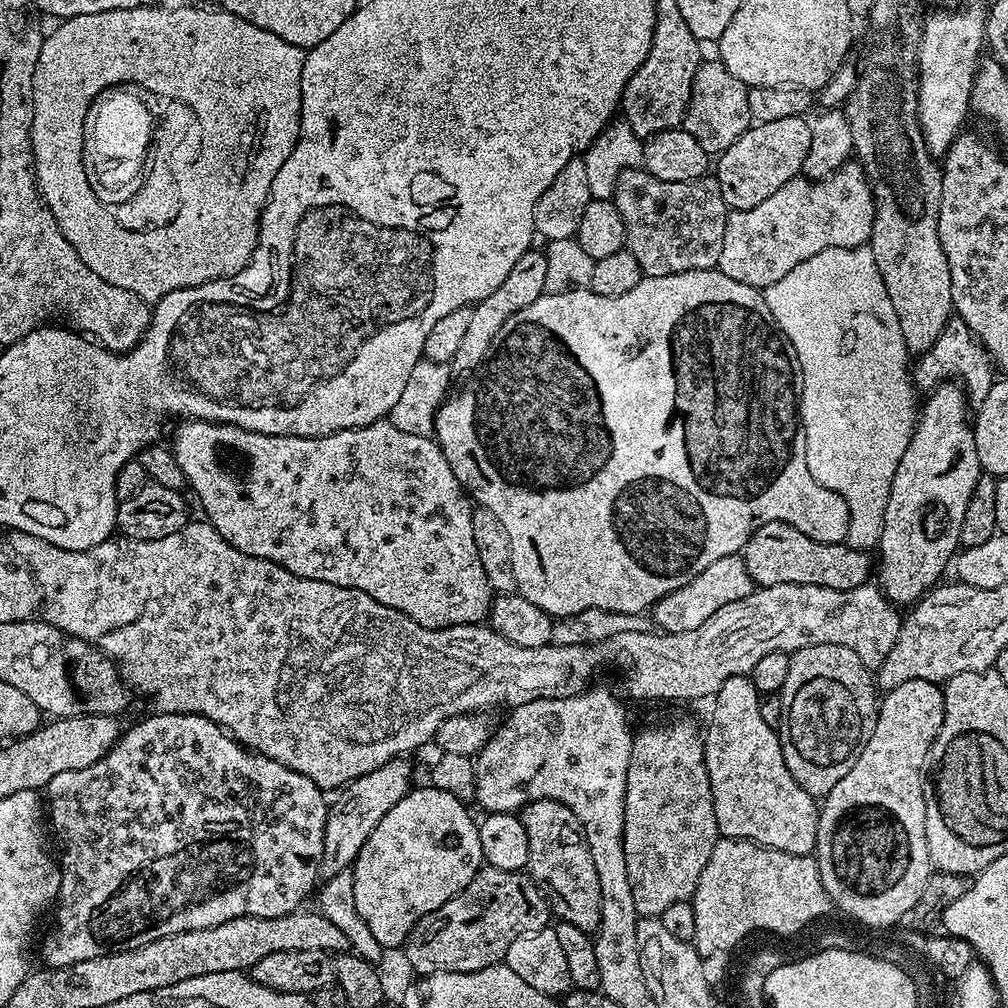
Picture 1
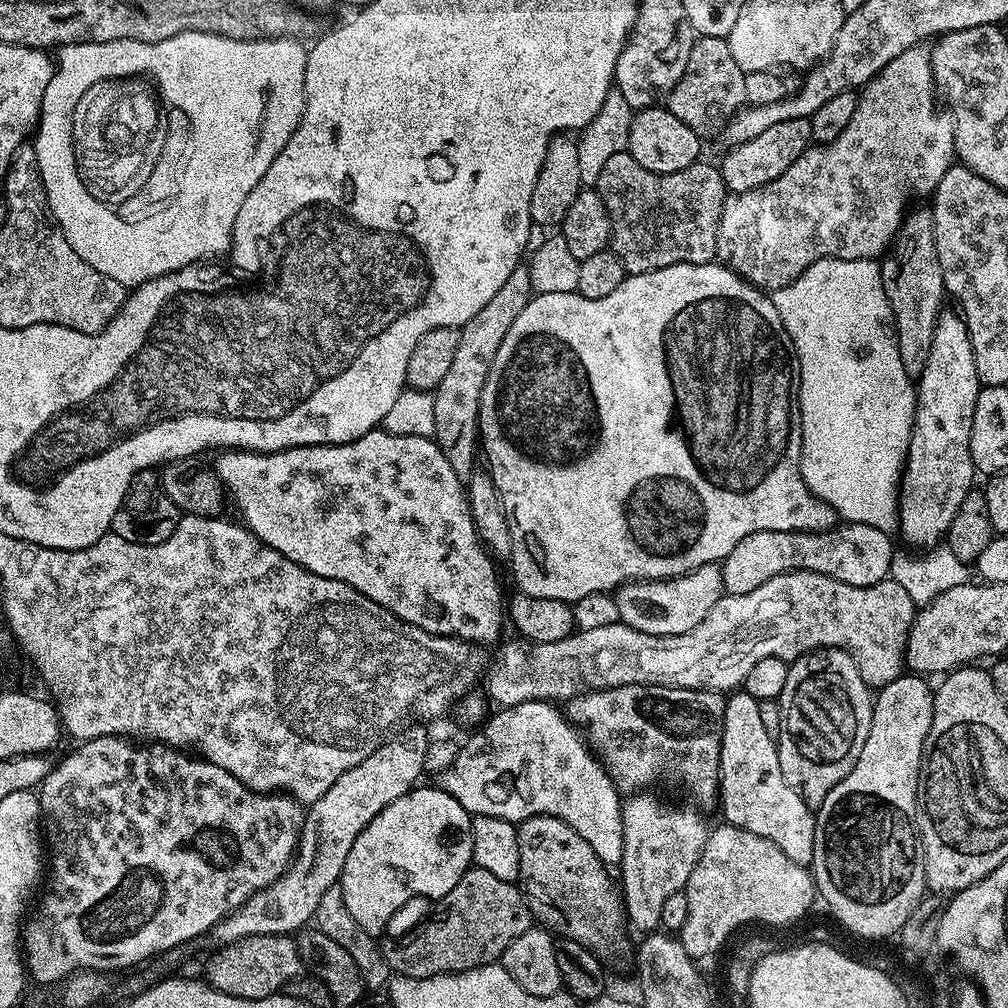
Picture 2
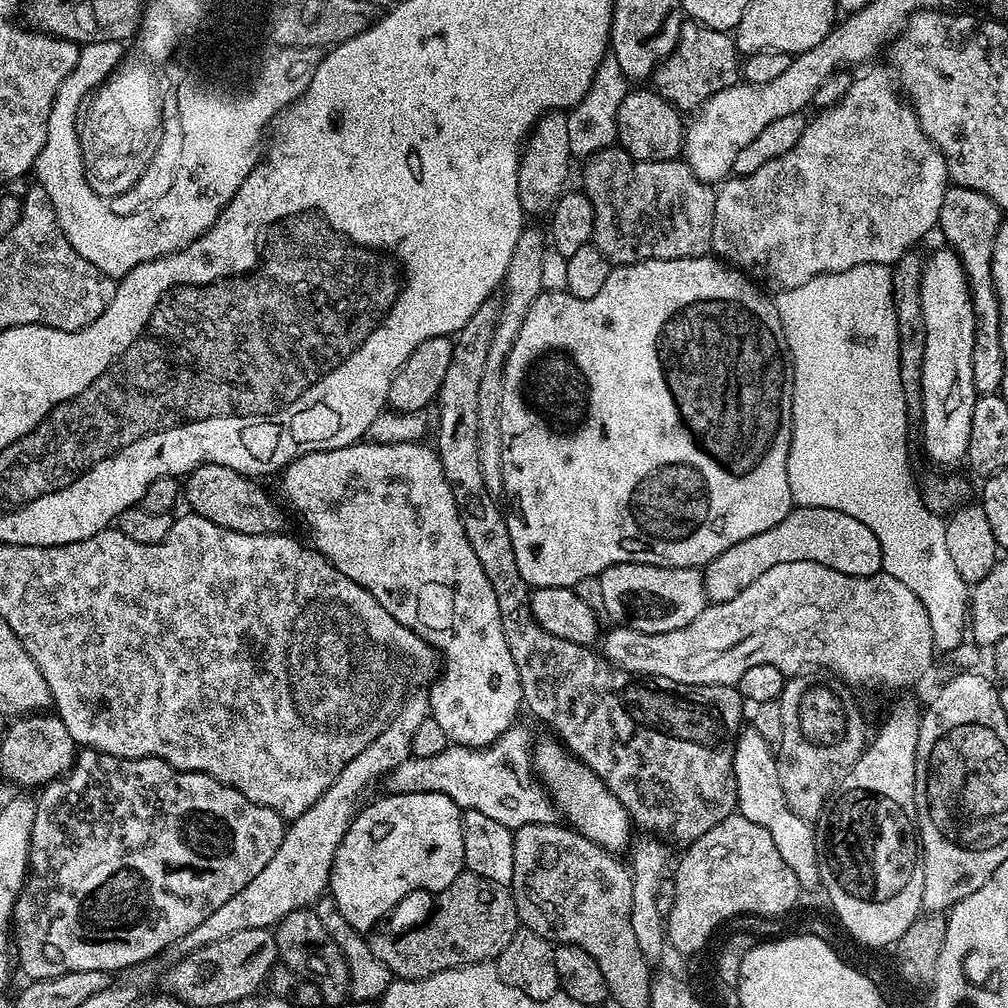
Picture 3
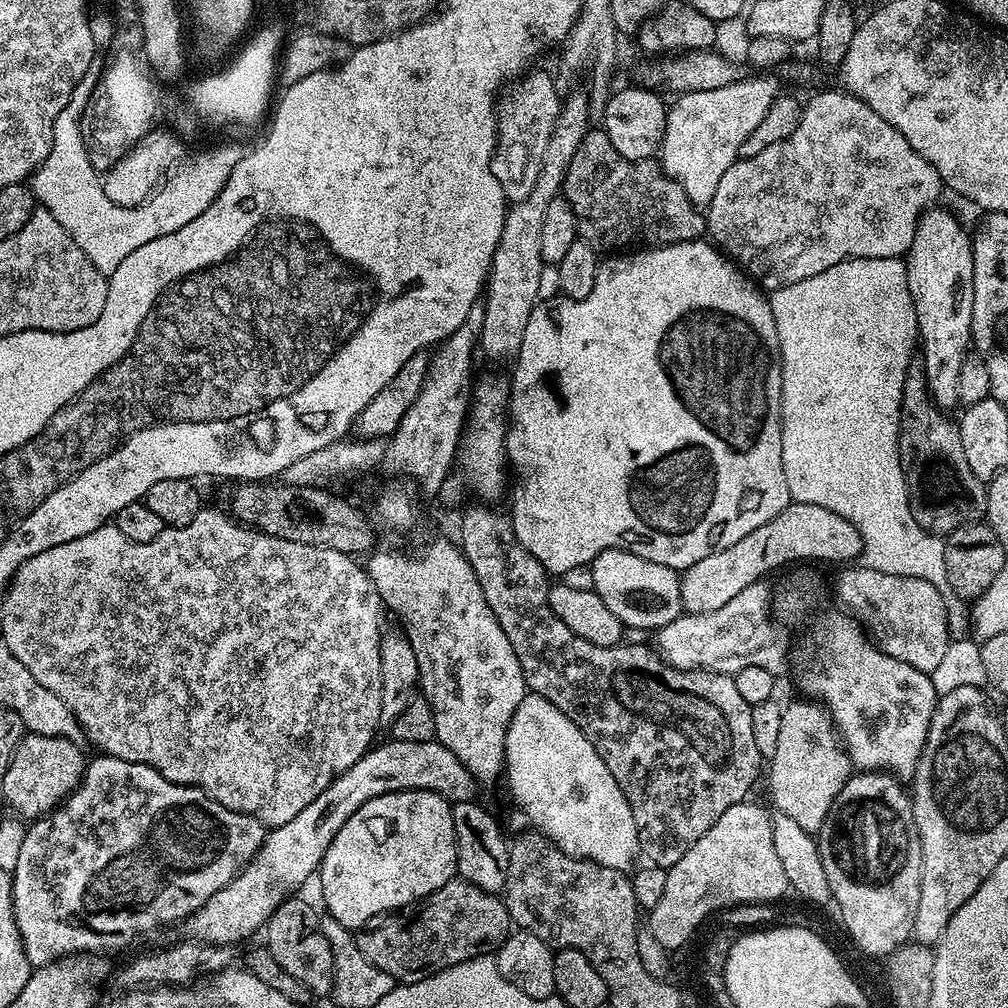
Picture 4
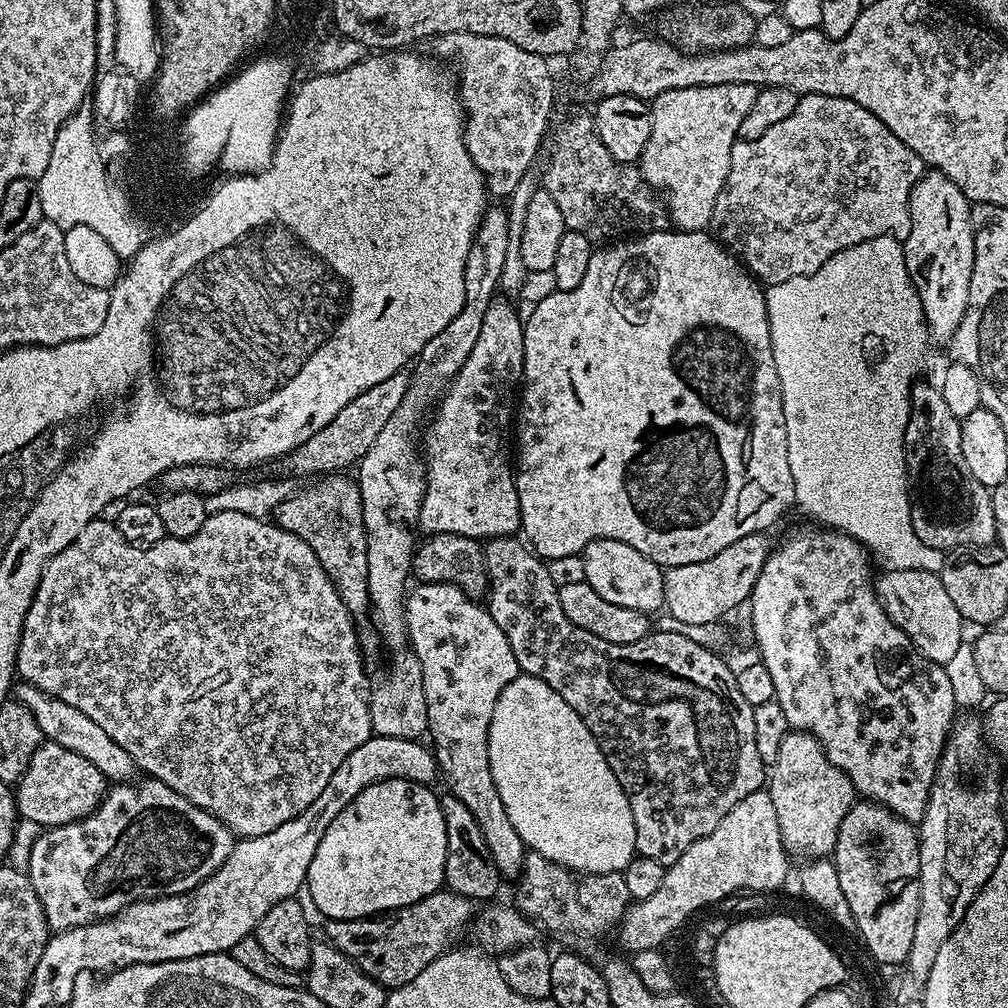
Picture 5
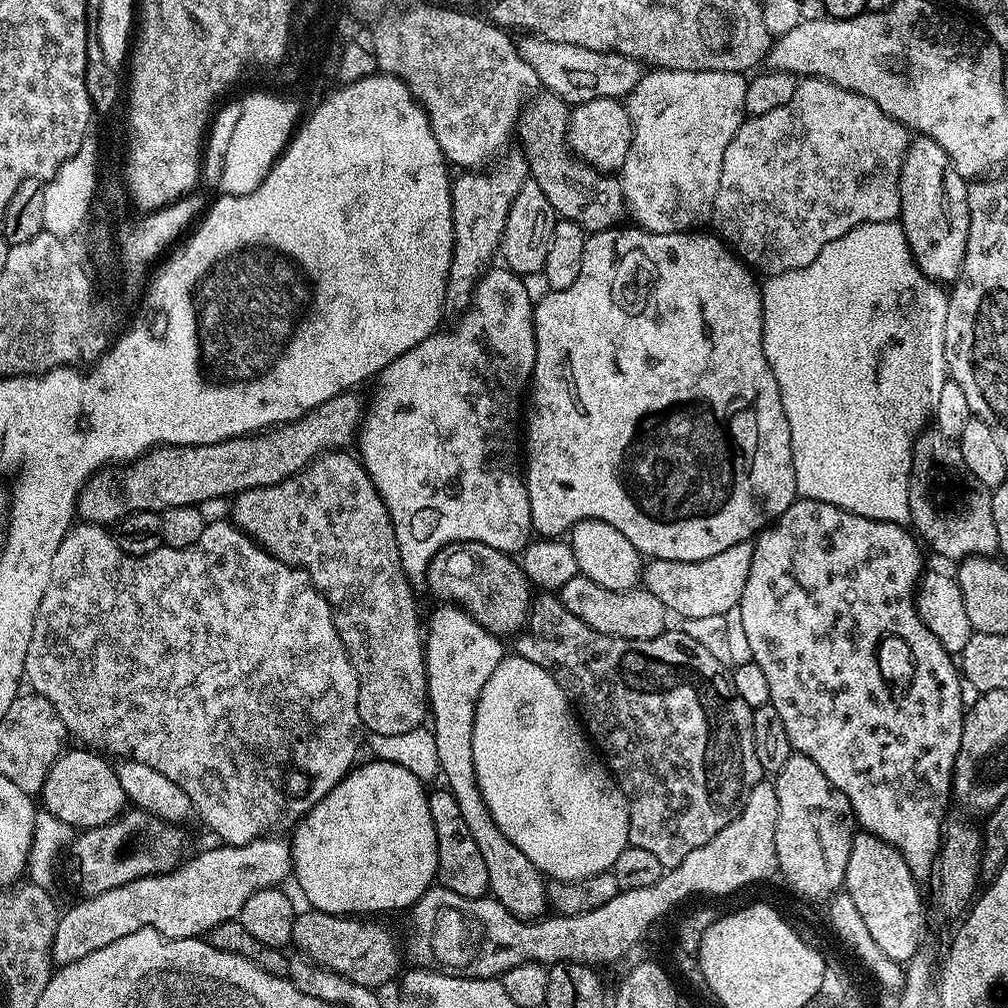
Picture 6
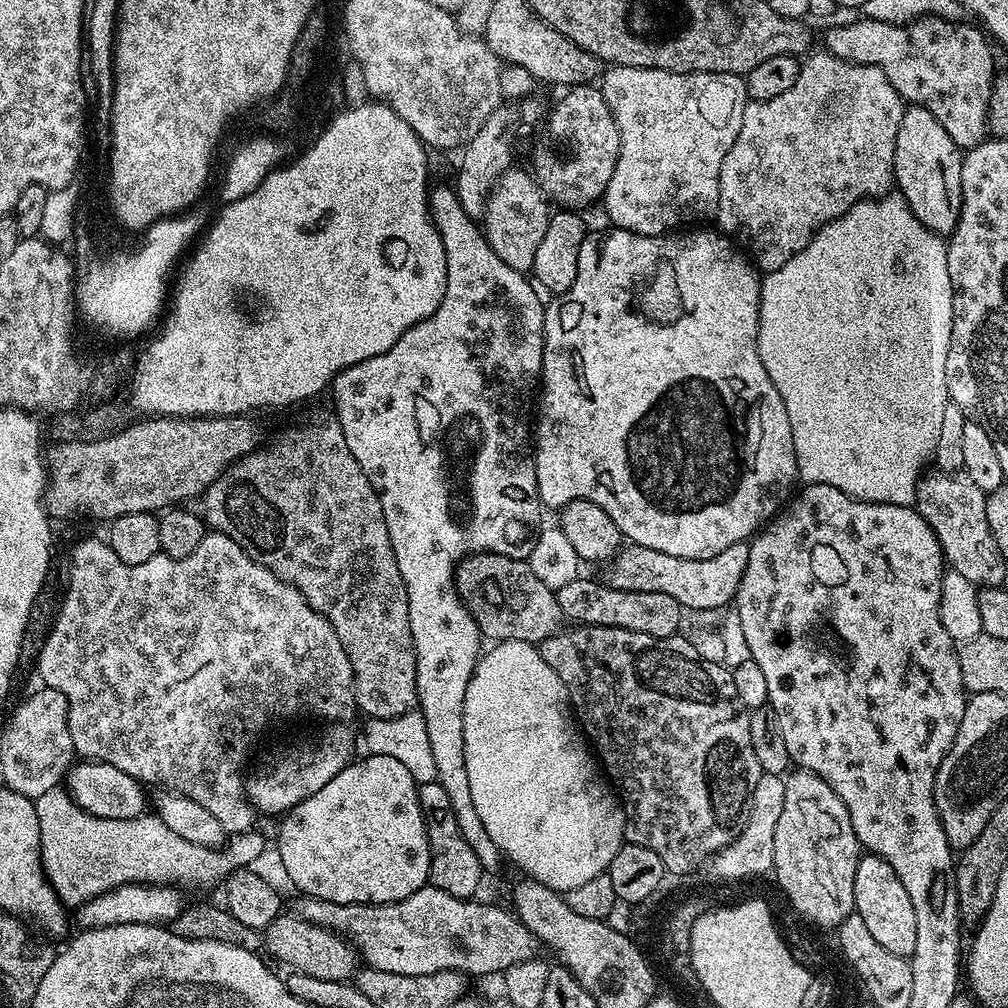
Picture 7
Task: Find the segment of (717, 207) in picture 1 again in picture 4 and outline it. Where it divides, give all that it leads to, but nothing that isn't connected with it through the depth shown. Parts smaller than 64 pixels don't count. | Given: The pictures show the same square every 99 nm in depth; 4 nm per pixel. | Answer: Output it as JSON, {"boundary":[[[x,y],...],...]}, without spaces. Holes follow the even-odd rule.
{"boundary":[[[589,130],[585,133],[578,146],[578,154],[574,154],[574,162],[570,162],[570,170],[566,170],[562,195],[570,202],[576,215],[579,239],[585,240],[600,254],[612,254],[633,246],[661,248],[663,244],[690,242],[701,239],[706,232],[705,213],[688,197],[686,190],[682,190],[682,186],[674,178],[664,173],[655,159],[622,158],[622,154],[614,150],[614,142],[610,142],[603,130]]]}

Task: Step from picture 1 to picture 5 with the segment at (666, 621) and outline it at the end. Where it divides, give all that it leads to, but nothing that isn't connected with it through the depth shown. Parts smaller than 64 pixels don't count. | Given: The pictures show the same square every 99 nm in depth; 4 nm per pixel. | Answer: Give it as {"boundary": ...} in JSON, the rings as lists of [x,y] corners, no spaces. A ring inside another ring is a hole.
{"boundary":[[[595,540],[585,546],[582,555],[586,566],[585,581],[598,590],[606,602],[614,602],[614,606],[630,606],[630,610],[649,614],[664,608],[665,569],[638,554],[634,546],[626,546],[626,542],[617,540]]]}

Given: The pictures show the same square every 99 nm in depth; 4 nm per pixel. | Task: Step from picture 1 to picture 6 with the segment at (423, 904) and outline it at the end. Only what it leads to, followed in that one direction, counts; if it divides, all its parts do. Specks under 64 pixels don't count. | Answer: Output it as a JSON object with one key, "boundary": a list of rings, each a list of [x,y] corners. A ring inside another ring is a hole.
{"boundary":[[[375,758],[369,761],[369,764],[353,767],[338,786],[315,801],[312,809],[305,811],[291,829],[294,880],[296,876],[295,883],[310,898],[317,912],[356,918],[361,914],[396,912],[399,908],[408,910],[437,879],[438,838],[434,834],[434,818],[430,818],[425,785],[410,774],[406,766]]]}

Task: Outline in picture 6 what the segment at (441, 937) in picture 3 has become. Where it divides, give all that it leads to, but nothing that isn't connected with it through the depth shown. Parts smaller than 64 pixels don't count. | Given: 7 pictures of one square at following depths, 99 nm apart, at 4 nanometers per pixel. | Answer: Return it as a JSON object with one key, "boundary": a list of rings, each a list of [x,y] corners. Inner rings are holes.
{"boundary":[[[313,910],[295,917],[291,943],[295,946],[297,944],[301,948],[297,949],[313,964],[334,970],[352,982],[358,982],[358,986],[380,990],[383,984],[401,975],[402,944],[396,941],[395,934],[386,925],[376,920],[379,919],[335,916],[329,912]]]}

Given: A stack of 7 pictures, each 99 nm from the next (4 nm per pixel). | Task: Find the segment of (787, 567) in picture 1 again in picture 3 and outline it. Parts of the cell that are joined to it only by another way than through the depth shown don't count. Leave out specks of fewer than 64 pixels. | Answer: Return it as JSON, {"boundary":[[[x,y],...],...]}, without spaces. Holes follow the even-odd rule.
{"boundary":[[[796,506],[778,526],[770,526],[762,534],[754,534],[754,538],[730,546],[730,550],[704,565],[704,589],[709,601],[721,604],[738,598],[754,578],[781,562],[818,562],[842,574],[875,576],[882,569],[882,546],[870,526],[858,522],[858,518],[850,518],[850,514],[842,514],[842,510]]]}

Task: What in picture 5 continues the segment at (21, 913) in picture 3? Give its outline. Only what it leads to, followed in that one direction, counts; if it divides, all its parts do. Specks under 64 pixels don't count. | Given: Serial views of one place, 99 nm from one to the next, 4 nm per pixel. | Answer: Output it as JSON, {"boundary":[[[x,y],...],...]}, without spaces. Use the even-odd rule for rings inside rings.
{"boundary":[[[140,779],[113,783],[100,805],[86,818],[41,831],[34,842],[26,871],[53,933],[116,916],[136,900],[194,890],[205,878],[213,876],[232,852],[234,833],[214,814],[194,806],[194,802],[182,798],[161,780]]]}

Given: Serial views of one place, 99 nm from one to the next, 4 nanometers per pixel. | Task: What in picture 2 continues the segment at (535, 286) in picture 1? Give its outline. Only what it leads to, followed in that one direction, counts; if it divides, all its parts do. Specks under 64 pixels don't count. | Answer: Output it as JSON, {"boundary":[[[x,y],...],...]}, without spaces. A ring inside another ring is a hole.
{"boundary":[[[521,262],[507,276],[506,283],[496,291],[494,298],[490,298],[490,302],[486,302],[486,306],[482,306],[482,310],[478,310],[478,314],[470,318],[470,322],[462,325],[458,350],[454,353],[450,370],[446,370],[442,382],[438,382],[434,390],[434,422],[436,423],[434,439],[442,454],[446,454],[446,462],[450,462],[450,466],[454,466],[454,470],[462,478],[472,475],[474,471],[472,463],[478,460],[480,395],[490,366],[494,362],[494,354],[498,354],[498,346],[502,346],[502,338],[506,338],[510,326],[514,326],[514,318],[518,318],[518,314],[526,310],[533,295],[531,270],[527,263]]]}

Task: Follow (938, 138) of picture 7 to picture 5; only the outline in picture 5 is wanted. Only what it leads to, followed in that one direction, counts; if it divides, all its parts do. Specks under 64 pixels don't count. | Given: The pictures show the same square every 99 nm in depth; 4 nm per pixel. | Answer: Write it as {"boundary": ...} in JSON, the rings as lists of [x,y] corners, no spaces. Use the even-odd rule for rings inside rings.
{"boundary":[[[935,170],[925,171],[910,194],[910,234],[902,242],[906,270],[918,290],[928,334],[933,345],[947,345],[962,322],[966,298],[970,298],[970,274],[974,270],[973,205]]]}

